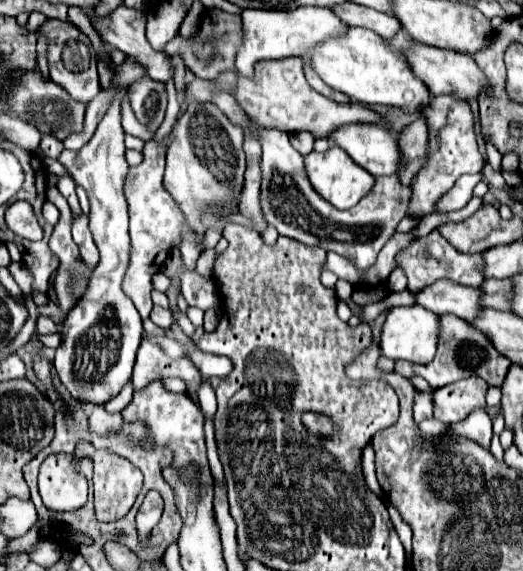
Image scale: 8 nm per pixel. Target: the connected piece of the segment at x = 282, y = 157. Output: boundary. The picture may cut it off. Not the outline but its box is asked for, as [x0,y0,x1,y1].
[210,89,410,273]

